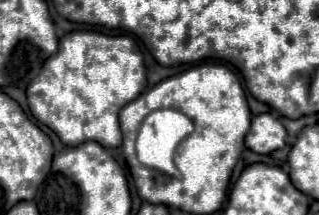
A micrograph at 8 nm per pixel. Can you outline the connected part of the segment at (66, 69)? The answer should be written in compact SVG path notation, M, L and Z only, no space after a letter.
M69 32L59 40L59 50L47 58L39 76L31 80L26 95L29 110L33 116L49 126L63 144L77 146L81 142L93 140L107 148L121 146L121 128L119 128L119 110L135 100L145 90L145 66L139 44L129 34L109 36L103 32Z

